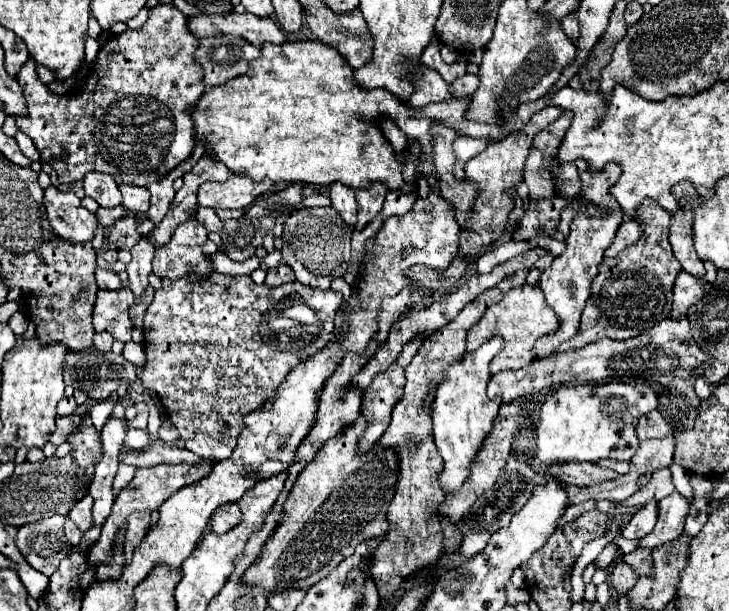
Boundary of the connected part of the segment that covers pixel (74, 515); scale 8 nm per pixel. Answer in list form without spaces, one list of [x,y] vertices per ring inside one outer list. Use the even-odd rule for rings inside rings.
[[[85,496],[83,500],[79,500],[77,504],[75,504],[75,508],[67,514],[75,524],[77,524],[77,528],[81,530],[81,532],[85,532],[85,530],[89,530],[93,524],[91,524],[91,506],[93,506],[93,500],[91,500],[91,496]]]

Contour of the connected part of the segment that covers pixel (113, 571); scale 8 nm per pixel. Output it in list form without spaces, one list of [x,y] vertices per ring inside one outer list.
[[[115,546],[115,556],[111,564],[101,564],[95,570],[95,580],[109,580],[109,578],[119,578],[123,570],[123,550],[119,546]]]

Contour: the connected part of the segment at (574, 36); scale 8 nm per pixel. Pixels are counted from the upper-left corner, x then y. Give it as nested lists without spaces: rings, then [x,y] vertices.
[[[575,10],[569,12],[569,14],[563,18],[561,26],[563,26],[565,34],[567,34],[571,40],[579,40],[581,34],[579,34],[579,20],[577,20],[577,12],[575,12]]]

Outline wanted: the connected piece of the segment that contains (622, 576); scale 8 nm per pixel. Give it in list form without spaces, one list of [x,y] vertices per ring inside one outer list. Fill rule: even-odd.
[[[619,562],[615,564],[615,568],[611,570],[611,576],[609,576],[609,586],[615,588],[619,594],[631,590],[637,582],[637,572],[635,568],[631,568],[627,562]]]

